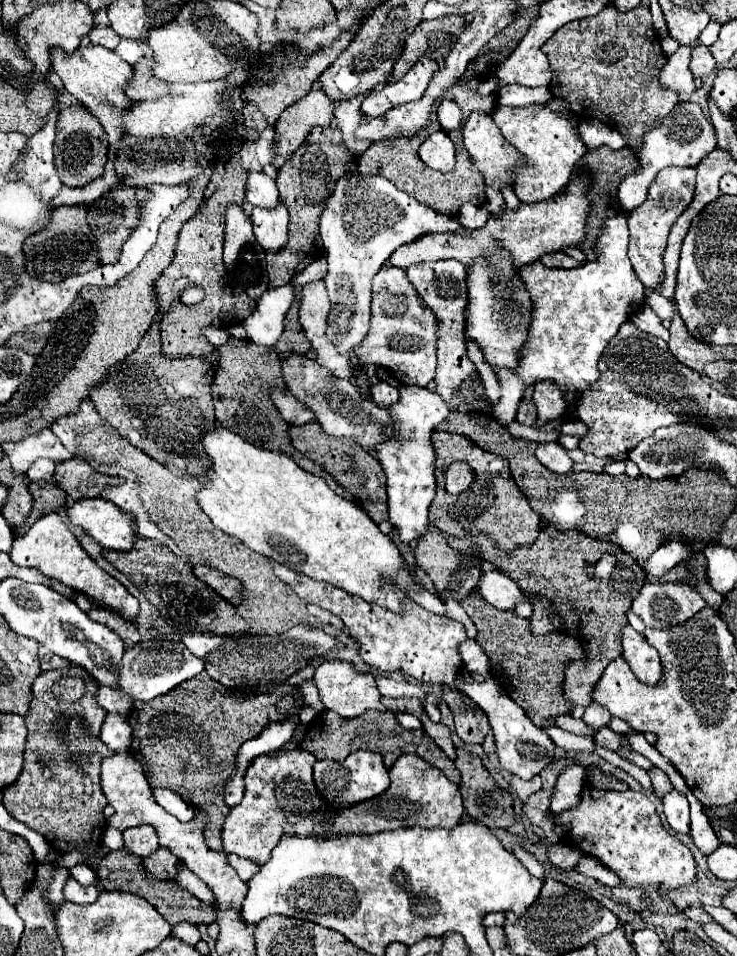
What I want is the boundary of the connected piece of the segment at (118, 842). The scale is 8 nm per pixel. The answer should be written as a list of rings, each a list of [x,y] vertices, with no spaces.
[[[108,827],[102,835],[102,843],[110,849],[110,851],[116,851],[116,849],[122,849],[122,831],[114,829],[114,827]]]

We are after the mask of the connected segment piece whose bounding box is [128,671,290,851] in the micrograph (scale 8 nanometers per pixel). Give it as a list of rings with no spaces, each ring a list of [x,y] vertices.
[[[202,671],[200,675],[180,683],[166,695],[154,697],[152,701],[146,701],[146,703],[136,701],[128,715],[130,727],[134,729],[130,755],[134,759],[138,759],[138,763],[144,769],[144,775],[152,787],[166,787],[166,789],[178,793],[190,807],[194,807],[194,809],[204,807],[208,811],[208,825],[206,825],[208,831],[204,831],[204,841],[206,841],[208,849],[212,849],[212,851],[222,851],[220,829],[226,819],[226,813],[230,811],[230,807],[224,803],[224,787],[228,783],[228,777],[234,773],[236,753],[244,741],[260,735],[268,723],[280,719],[276,703],[288,689],[290,689],[288,685],[274,681],[274,683],[270,683],[268,691],[254,689],[254,691],[246,691],[242,697],[234,697],[236,693],[230,687],[214,681],[206,671]]]

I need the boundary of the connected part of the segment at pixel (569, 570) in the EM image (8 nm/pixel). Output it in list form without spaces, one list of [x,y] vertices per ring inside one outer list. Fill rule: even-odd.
[[[552,527],[542,529],[538,539],[530,547],[518,547],[512,553],[502,553],[500,549],[496,549],[492,539],[484,535],[482,557],[490,561],[498,571],[510,575],[518,583],[518,587],[532,599],[534,615],[530,617],[530,631],[534,635],[562,631],[578,639],[584,649],[584,659],[566,665],[562,689],[566,701],[570,701],[574,707],[588,707],[592,703],[592,689],[602,677],[606,665],[622,653],[620,629],[628,625],[626,611],[644,585],[644,571],[640,569],[638,561],[624,555],[622,551],[604,551],[602,541],[590,539],[580,531],[560,533]],[[606,553],[612,553],[616,557],[616,569],[608,579],[598,579],[594,575],[594,565]],[[550,615],[562,617],[564,625],[550,625]]]

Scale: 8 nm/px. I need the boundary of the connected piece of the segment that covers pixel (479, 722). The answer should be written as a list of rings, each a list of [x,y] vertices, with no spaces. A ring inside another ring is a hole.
[[[444,687],[444,701],[452,709],[456,733],[464,743],[482,743],[486,733],[490,731],[486,713],[480,711],[470,697],[466,697],[460,691],[454,691],[450,687]],[[476,709],[476,711],[472,711]]]

